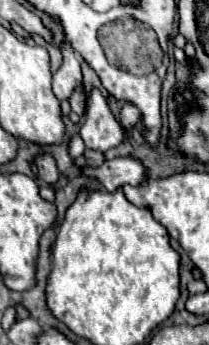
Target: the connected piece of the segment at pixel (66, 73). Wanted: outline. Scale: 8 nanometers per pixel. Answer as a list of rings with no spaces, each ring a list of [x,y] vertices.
[[[67,40],[61,44],[61,52],[63,52],[63,64],[53,74],[53,94],[59,100],[67,100],[73,94],[73,90],[83,84],[83,76],[81,76],[81,62],[77,54],[71,50]]]

